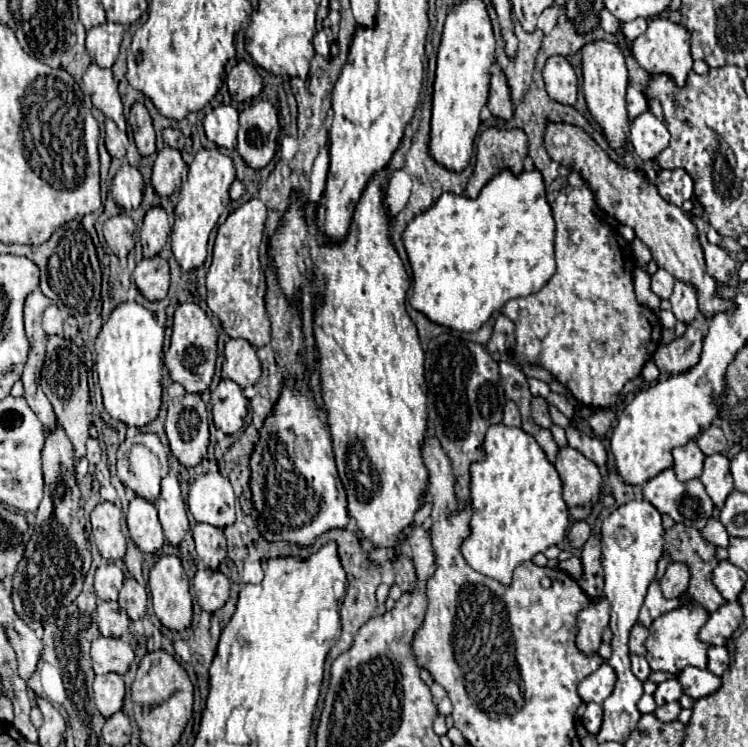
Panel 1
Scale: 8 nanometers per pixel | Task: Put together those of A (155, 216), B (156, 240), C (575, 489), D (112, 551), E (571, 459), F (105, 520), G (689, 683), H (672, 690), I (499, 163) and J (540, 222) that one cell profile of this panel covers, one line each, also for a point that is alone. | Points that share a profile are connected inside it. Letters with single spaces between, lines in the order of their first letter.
A B
C E
D F
G
H
I
J

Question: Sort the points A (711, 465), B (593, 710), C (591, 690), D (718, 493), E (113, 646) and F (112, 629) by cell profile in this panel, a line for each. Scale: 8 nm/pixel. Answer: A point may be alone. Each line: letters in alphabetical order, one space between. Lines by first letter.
A D
B
C
E
F

